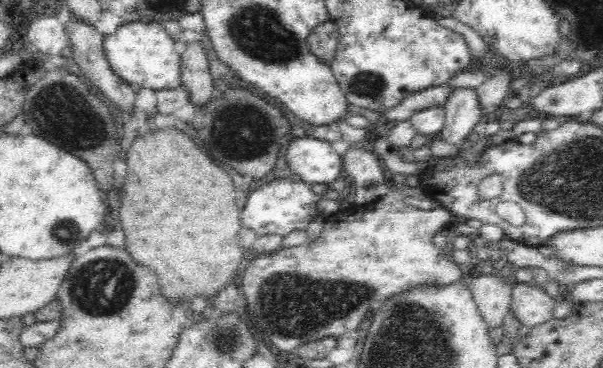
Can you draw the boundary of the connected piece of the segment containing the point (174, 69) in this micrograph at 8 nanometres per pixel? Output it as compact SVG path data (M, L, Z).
M131 21L120 25L112 35L104 37L103 46L108 64L120 78L134 89L174 89L180 85L181 57L174 50L173 37L162 25L152 21Z

